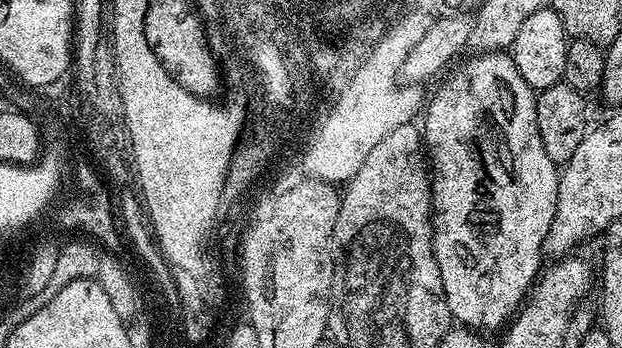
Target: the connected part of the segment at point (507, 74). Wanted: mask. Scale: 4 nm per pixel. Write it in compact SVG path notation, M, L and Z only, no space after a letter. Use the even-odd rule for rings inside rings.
M480 51L477 57L472 57L436 94L432 97L432 102L427 102L426 112L423 114L424 125L422 124L422 141L426 146L426 157L430 162L430 184L432 187L432 246L434 247L434 255L438 259L438 271L442 275L442 287L446 291L446 303L450 307L453 318L461 326L483 329L482 327L496 327L504 322L506 317L509 317L521 306L529 291L533 288L534 282L537 280L538 274L541 272L542 258L544 257L544 240L550 231L550 223L554 223L554 211L558 207L558 183L560 182L560 174L558 167L550 159L550 155L546 155L546 147L542 147L542 135L538 135L538 119L536 118L536 93L526 83L526 79L522 79L522 75L518 71L518 67L512 62L511 56L504 51Z

